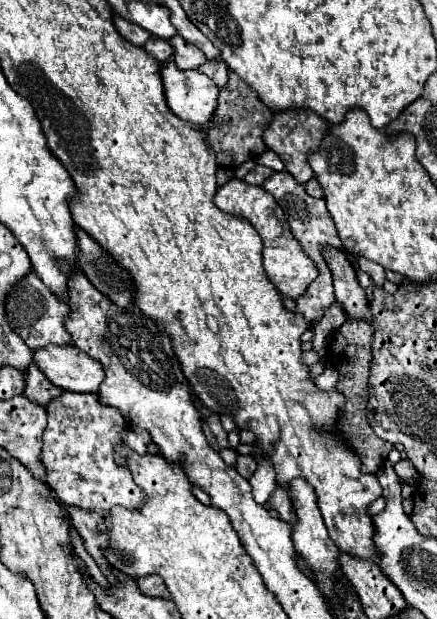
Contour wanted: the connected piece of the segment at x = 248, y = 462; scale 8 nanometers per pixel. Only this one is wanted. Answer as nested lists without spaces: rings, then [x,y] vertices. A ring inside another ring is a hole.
[[[238,455],[238,460],[236,460],[236,470],[238,470],[238,474],[242,474],[244,478],[250,478],[257,467],[258,463],[252,458],[252,455]]]

